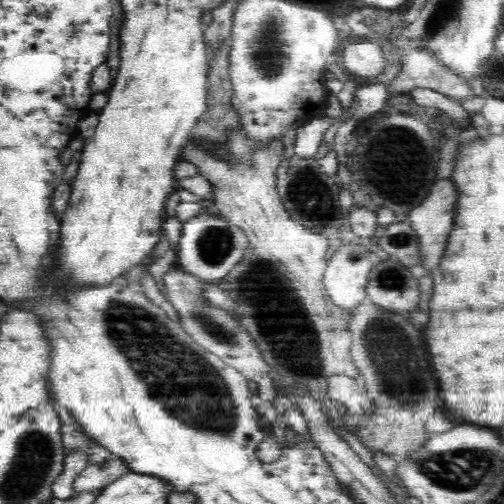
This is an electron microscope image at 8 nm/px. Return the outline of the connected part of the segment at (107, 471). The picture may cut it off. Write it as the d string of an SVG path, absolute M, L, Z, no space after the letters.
M111 455L104 464L90 464L76 476L73 489L80 492L98 492L112 481L115 481L122 472L129 472L121 458Z

